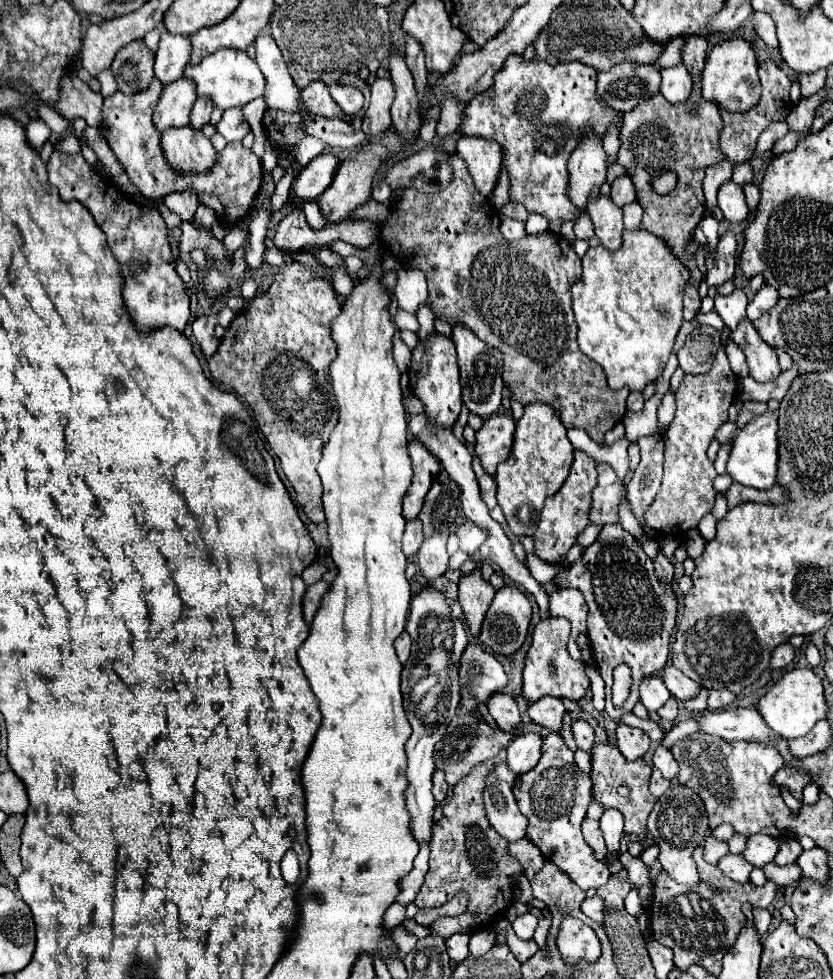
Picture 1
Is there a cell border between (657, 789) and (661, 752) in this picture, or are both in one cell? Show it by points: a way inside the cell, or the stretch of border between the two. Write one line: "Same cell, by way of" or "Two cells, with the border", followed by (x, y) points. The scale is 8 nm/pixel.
Two cells, with the border (653, 768), (657, 768), (662, 773), (662, 776), (666, 778), (666, 780), (671, 780), (674, 782)

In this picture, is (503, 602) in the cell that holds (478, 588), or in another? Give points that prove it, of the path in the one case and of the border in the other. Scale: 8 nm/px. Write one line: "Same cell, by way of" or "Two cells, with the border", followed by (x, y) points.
Two cells, with the border (477, 637), (479, 636), (487, 609), (490, 607), (497, 591)

